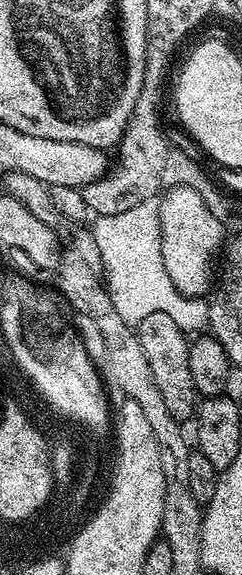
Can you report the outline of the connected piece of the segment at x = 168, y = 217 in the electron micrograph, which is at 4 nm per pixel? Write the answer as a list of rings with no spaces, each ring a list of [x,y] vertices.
[[[171,186],[161,196],[158,216],[160,217],[160,251],[164,257],[164,269],[168,269],[168,277],[172,277],[172,285],[176,285],[181,295],[205,296],[207,294],[205,291],[211,290],[216,279],[214,258],[217,255],[219,258],[224,247],[223,220],[212,215],[200,193],[195,189],[181,186]]]

